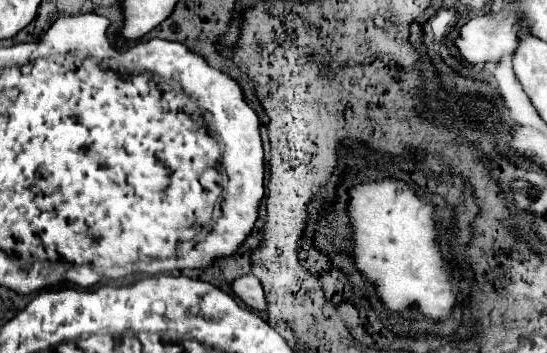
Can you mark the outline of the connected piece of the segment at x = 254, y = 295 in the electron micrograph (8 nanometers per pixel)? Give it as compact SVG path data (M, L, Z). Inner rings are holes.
M246 274L246 276L238 278L238 280L234 280L232 290L254 312L266 312L268 310L262 284L260 284L260 280L254 274Z

